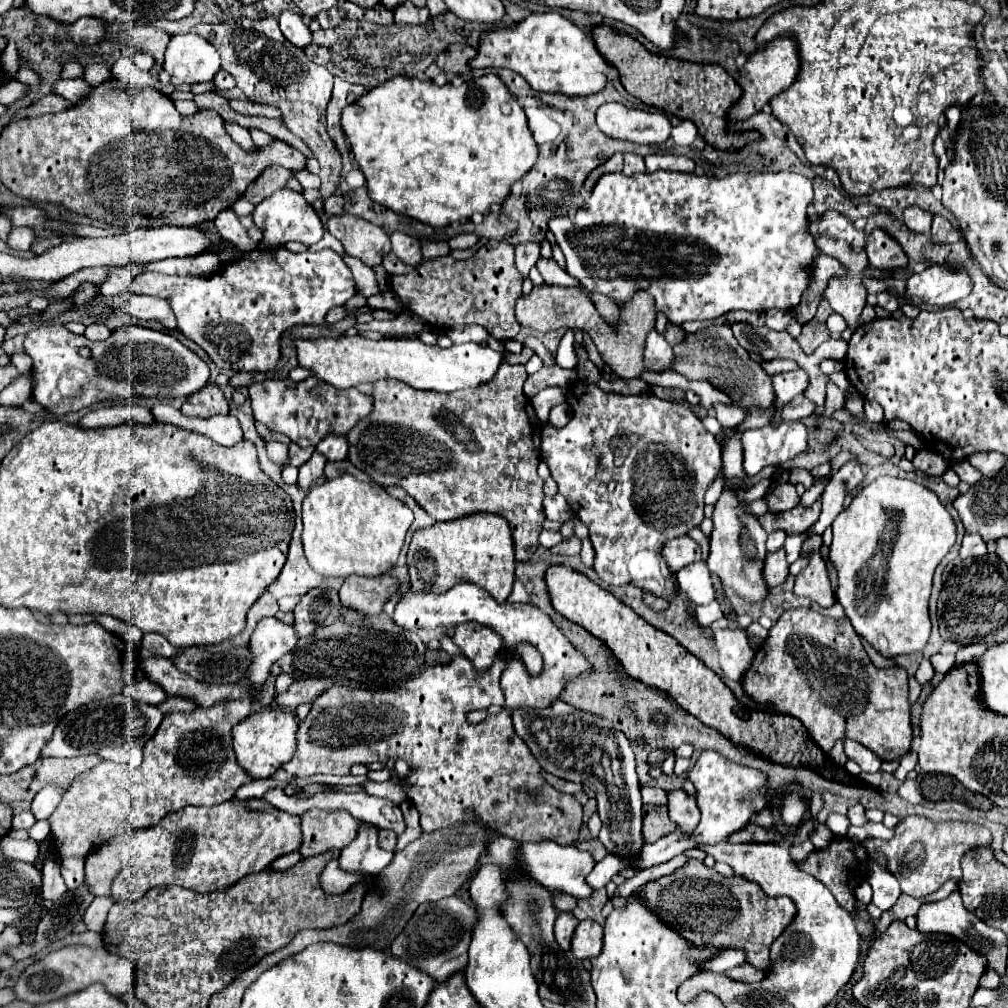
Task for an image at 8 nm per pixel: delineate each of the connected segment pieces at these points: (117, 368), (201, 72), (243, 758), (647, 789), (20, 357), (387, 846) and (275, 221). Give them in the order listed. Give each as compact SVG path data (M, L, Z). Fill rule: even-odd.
M45 324L27 334L25 352L33 358L33 376L37 380L33 398L55 416L119 398L151 398L155 402L187 398L209 382L209 366L195 352L171 334L143 326L121 326L107 340L95 342L69 332L65 326ZM81 346L91 348L91 356L83 358L83 380L61 380L67 378L67 372L81 368L77 352Z
M173 36L165 50L163 68L175 86L211 82L219 70L219 52L203 36Z
M263 708L261 712L247 716L233 728L233 748L237 754L237 762L253 778L269 778L277 768L281 768L281 764L285 764L293 756L295 732L297 732L297 720L283 710Z
M643 786L641 796L643 804L667 804L667 790L659 786Z
M13 354L11 356L11 362L13 366L21 372L21 374L27 374L31 370L31 358L27 354Z
M379 830L379 846L383 850L393 850L397 842L397 834L393 830Z
M277 190L277 194L265 198L259 206L255 206L253 222L263 232L265 244L273 246L273 248L285 246L291 240L301 242L305 246L313 246L325 234L325 226L323 226L321 218L317 216L317 212L313 210L313 206L307 204L307 200L303 198L303 194L293 192L293 190Z

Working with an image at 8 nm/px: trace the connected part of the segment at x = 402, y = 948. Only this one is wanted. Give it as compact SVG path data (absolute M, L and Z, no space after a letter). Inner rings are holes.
M449 896L439 902L425 902L407 922L403 932L393 940L393 954L415 968L431 974L439 984L459 974L467 966L467 950L471 944L471 930L477 924L477 910L459 896Z

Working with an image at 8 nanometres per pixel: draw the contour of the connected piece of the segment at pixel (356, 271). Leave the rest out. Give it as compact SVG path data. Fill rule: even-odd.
M343 254L343 262L349 266L349 270L353 272L355 284L357 284L357 292L365 294L365 296L373 296L373 294L381 294L381 288L375 280L375 274L369 266L365 266L363 262L359 262L357 258Z

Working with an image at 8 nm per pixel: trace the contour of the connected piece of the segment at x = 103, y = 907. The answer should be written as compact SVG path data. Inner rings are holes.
M95 898L83 916L87 928L93 932L101 932L107 922L107 912L109 912L109 898Z

